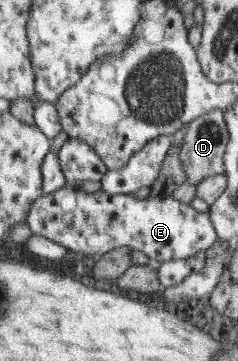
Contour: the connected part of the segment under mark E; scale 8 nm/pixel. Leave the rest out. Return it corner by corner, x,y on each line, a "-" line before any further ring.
65,186
54,193
43,194
32,204
28,225
32,233
78,254
98,257
112,249
132,247
146,253
155,265
204,253
218,237
210,213
194,209
172,196
138,199
128,194
108,193
102,187
87,193

